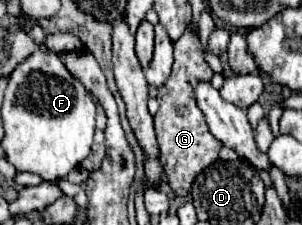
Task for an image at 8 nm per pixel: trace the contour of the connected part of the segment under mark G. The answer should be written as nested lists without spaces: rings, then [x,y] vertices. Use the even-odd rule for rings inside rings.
[[[191,25],[185,29],[181,39],[175,43],[175,65],[171,77],[165,81],[163,87],[157,89],[157,101],[159,111],[153,117],[155,119],[155,133],[159,143],[159,153],[165,167],[165,177],[169,187],[175,195],[185,197],[191,191],[191,185],[195,177],[213,161],[219,159],[221,143],[209,133],[203,113],[199,113],[197,101],[195,101],[195,87],[201,81],[211,81],[213,69],[207,65],[203,57],[203,47],[199,41],[199,31]]]

